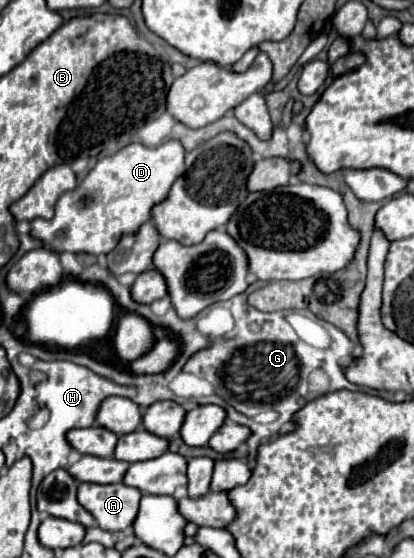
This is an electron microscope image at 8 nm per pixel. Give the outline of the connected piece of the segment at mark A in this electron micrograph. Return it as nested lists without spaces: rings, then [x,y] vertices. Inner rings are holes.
[[[81,483],[77,489],[77,499],[97,519],[101,529],[117,531],[133,523],[139,509],[141,491],[123,483]]]

